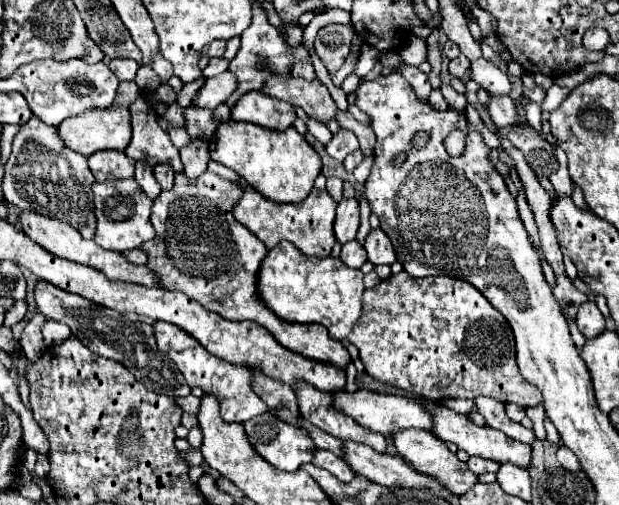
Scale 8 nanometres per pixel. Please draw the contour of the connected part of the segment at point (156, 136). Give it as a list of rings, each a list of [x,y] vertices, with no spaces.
[[[141,93],[129,111],[133,135],[125,149],[125,155],[135,161],[147,161],[151,167],[167,163],[176,173],[182,172],[183,164],[179,150],[171,143],[165,131],[157,125],[157,113],[149,97]]]

